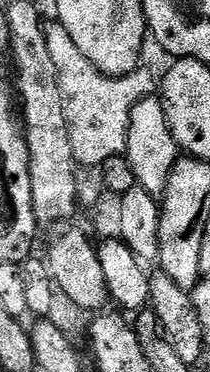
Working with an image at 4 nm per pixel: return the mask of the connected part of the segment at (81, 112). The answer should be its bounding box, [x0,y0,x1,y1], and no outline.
[45,19,156,166]

